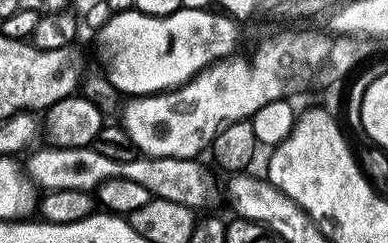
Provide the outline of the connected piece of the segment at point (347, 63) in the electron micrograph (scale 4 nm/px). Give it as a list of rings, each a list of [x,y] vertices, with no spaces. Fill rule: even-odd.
[[[326,30],[324,32],[284,32],[280,36],[264,41],[255,50],[254,64],[250,60],[245,60],[240,56],[241,54],[234,54],[229,59],[210,64],[178,88],[152,93],[151,96],[135,96],[127,99],[120,108],[120,117],[122,116],[120,127],[132,138],[132,142],[136,142],[139,153],[143,156],[192,160],[201,157],[203,155],[201,152],[206,152],[211,147],[218,132],[222,131],[226,125],[236,123],[238,120],[249,120],[256,114],[256,110],[260,110],[260,106],[268,106],[268,102],[277,100],[290,100],[297,92],[306,92],[310,87],[330,88],[333,84],[340,83],[346,75],[349,77],[363,63],[361,60],[369,54],[370,46],[372,44],[369,39],[333,36]]]

